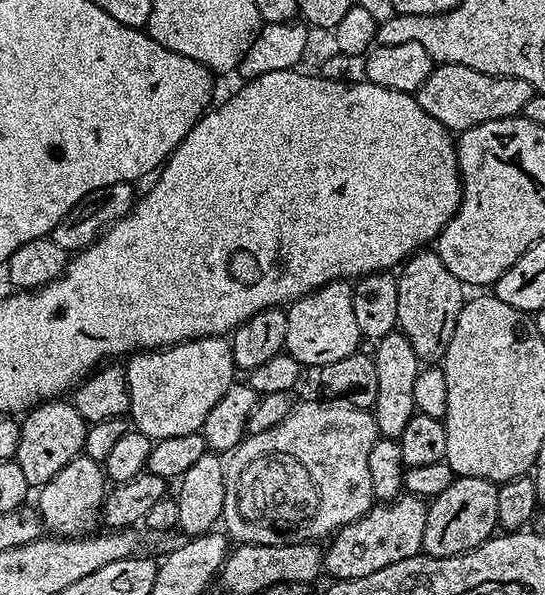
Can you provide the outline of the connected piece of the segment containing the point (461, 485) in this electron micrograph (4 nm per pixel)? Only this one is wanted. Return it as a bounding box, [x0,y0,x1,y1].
[423,477,498,557]

